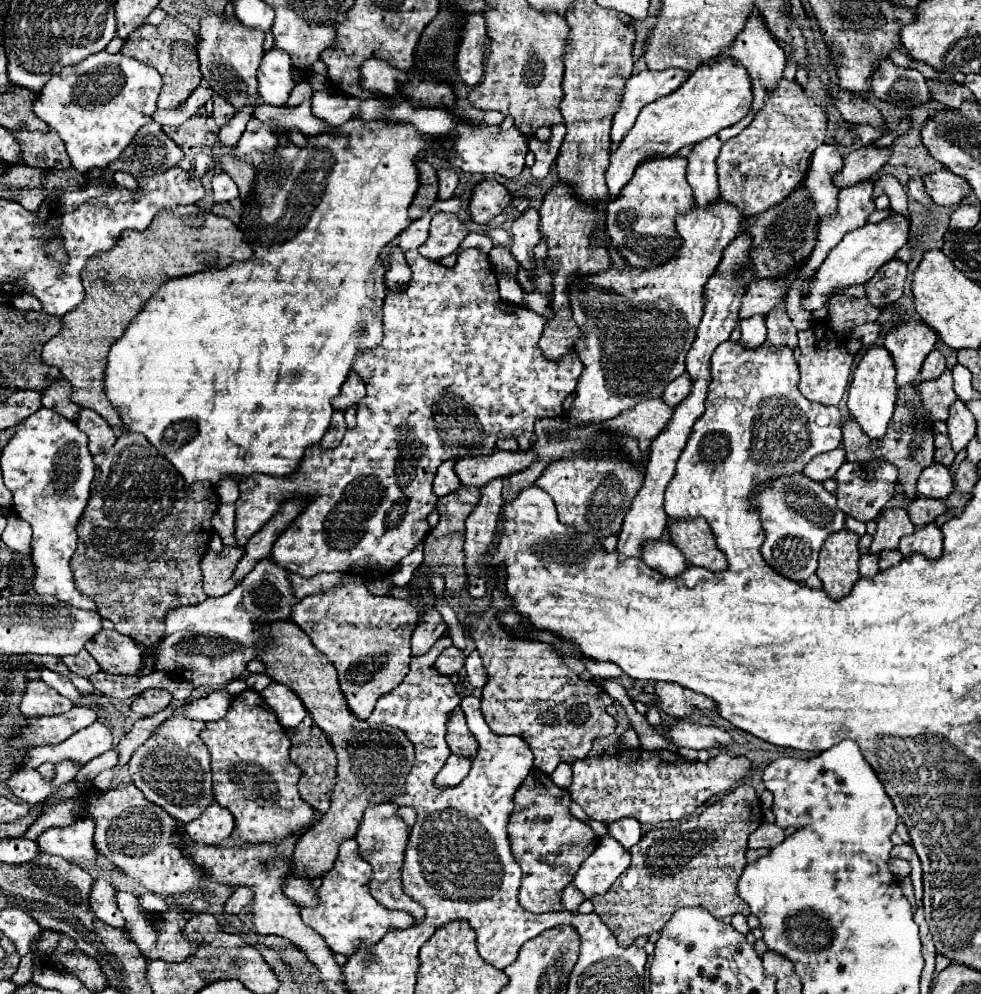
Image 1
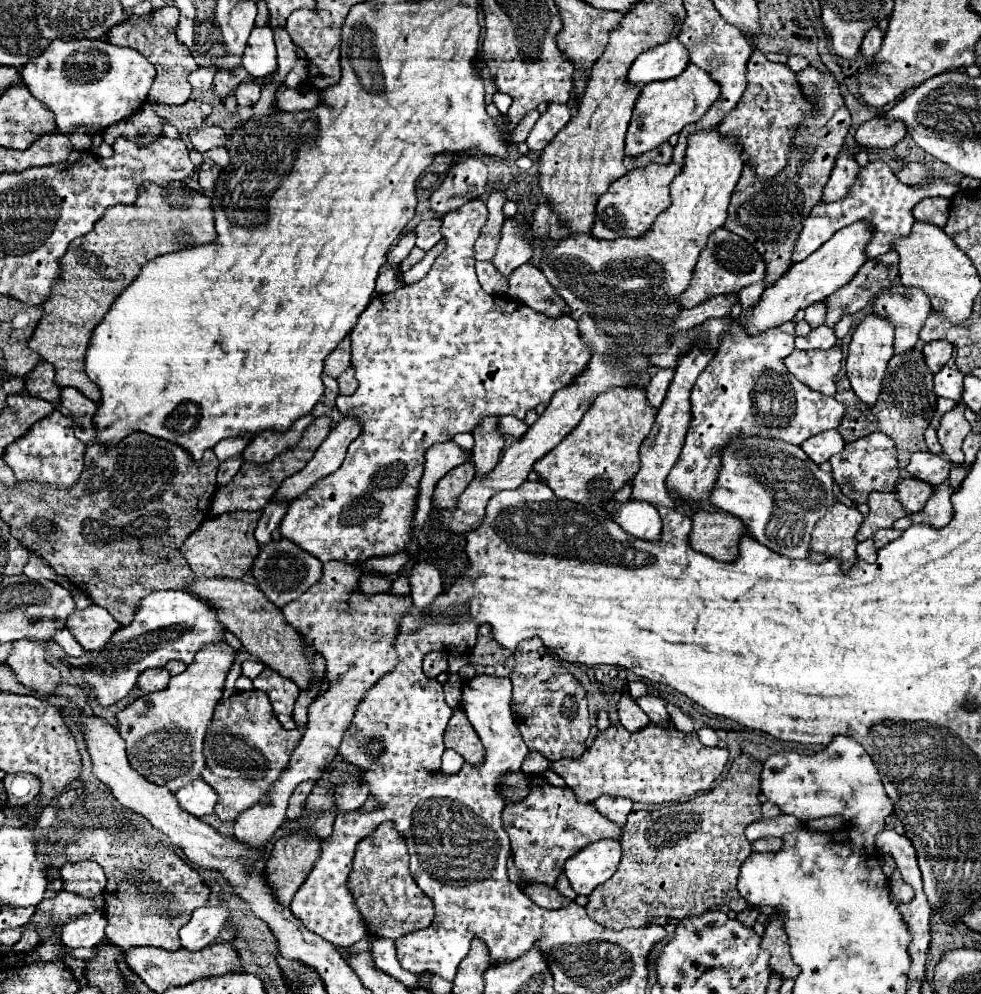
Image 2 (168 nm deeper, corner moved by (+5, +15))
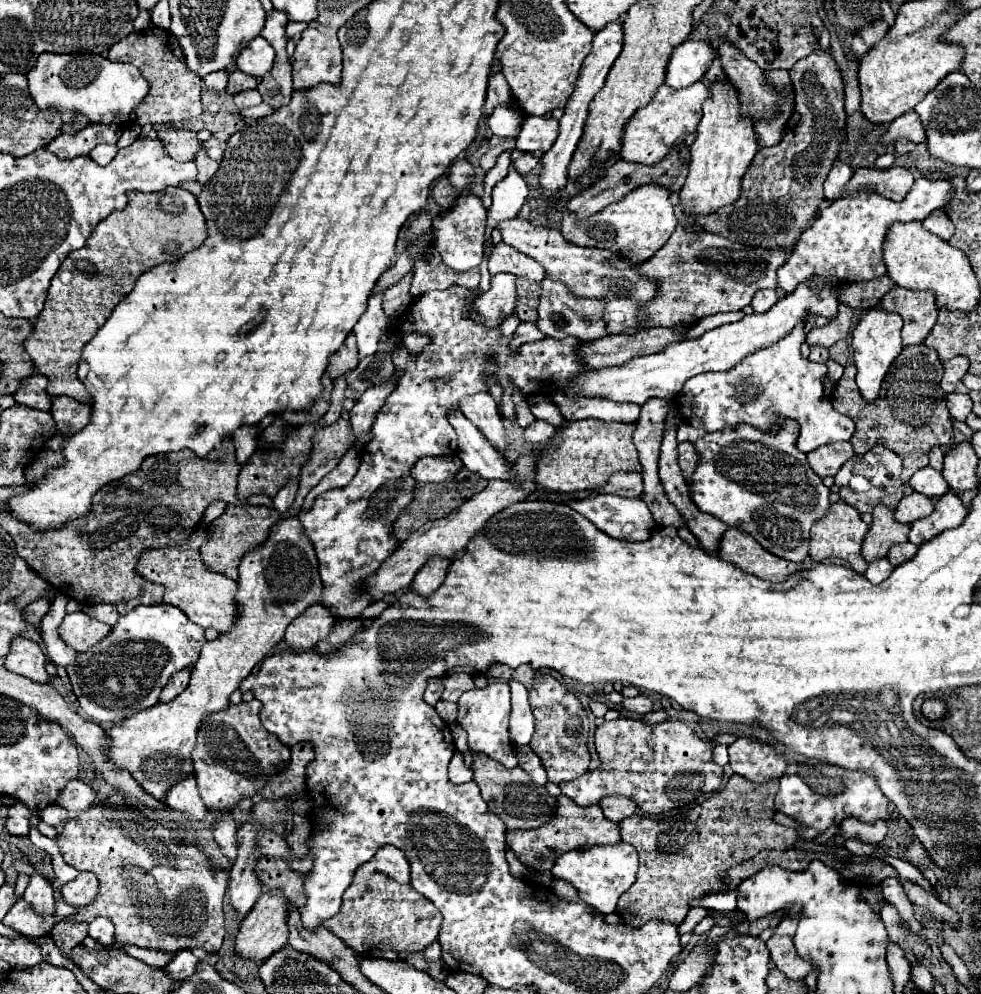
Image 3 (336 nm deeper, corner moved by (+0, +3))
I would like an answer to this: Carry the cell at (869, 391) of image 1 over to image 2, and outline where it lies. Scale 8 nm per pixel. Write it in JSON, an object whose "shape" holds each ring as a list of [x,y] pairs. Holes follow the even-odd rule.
{"shape":[[[867,315],[855,329],[853,339],[849,343],[847,379],[849,379],[855,395],[869,407],[873,407],[879,399],[883,377],[885,377],[887,363],[891,357],[893,357],[893,325],[891,325],[891,321],[883,321],[881,317]]]}

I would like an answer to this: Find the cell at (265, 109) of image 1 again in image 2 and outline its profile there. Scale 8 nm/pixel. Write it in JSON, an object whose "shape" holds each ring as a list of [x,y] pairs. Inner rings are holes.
{"shape":[[[241,83],[235,93],[233,93],[239,101],[239,105],[245,105],[245,103],[251,103],[251,101],[259,101],[259,95],[261,95],[261,87],[257,83]]]}

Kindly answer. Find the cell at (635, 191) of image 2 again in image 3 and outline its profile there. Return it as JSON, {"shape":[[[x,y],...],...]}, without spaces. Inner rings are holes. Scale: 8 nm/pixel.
{"shape":[[[644,185],[644,189],[636,189],[636,193],[630,193],[624,201],[618,201],[588,219],[576,219],[576,213],[562,211],[560,233],[566,241],[580,247],[608,249],[612,253],[620,253],[632,263],[644,263],[668,241],[676,225],[678,221],[674,217],[670,193],[666,189],[656,189],[656,185]]]}

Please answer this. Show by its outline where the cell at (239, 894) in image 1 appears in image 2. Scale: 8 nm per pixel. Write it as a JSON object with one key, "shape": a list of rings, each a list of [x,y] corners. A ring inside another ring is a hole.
{"shape":[[[219,901],[213,907],[199,907],[193,911],[191,921],[181,929],[181,947],[199,951],[211,943],[215,943],[221,927],[229,917],[227,901]]]}

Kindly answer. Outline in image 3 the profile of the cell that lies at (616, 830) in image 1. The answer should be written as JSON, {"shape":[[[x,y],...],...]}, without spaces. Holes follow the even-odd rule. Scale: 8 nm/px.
{"shape":[[[606,795],[606,797],[602,797],[600,807],[602,807],[604,815],[606,815],[610,821],[620,823],[624,817],[634,815],[636,803],[634,803],[630,797],[624,797],[624,795]]]}

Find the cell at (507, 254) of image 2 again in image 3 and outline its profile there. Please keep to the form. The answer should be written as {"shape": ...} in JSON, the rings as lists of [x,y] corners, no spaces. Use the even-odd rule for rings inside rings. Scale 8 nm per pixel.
{"shape":[[[498,273],[490,281],[490,289],[482,293],[472,305],[472,319],[488,329],[498,327],[514,311],[516,303],[516,277]]]}

